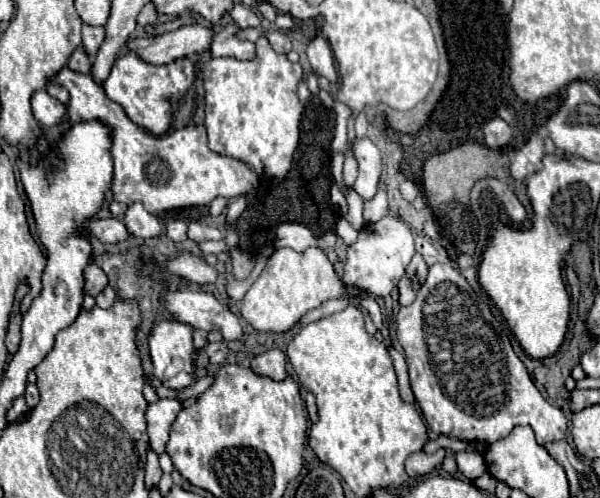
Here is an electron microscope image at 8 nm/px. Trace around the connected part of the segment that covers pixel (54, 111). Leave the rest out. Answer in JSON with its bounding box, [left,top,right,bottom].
[31,91,67,127]

